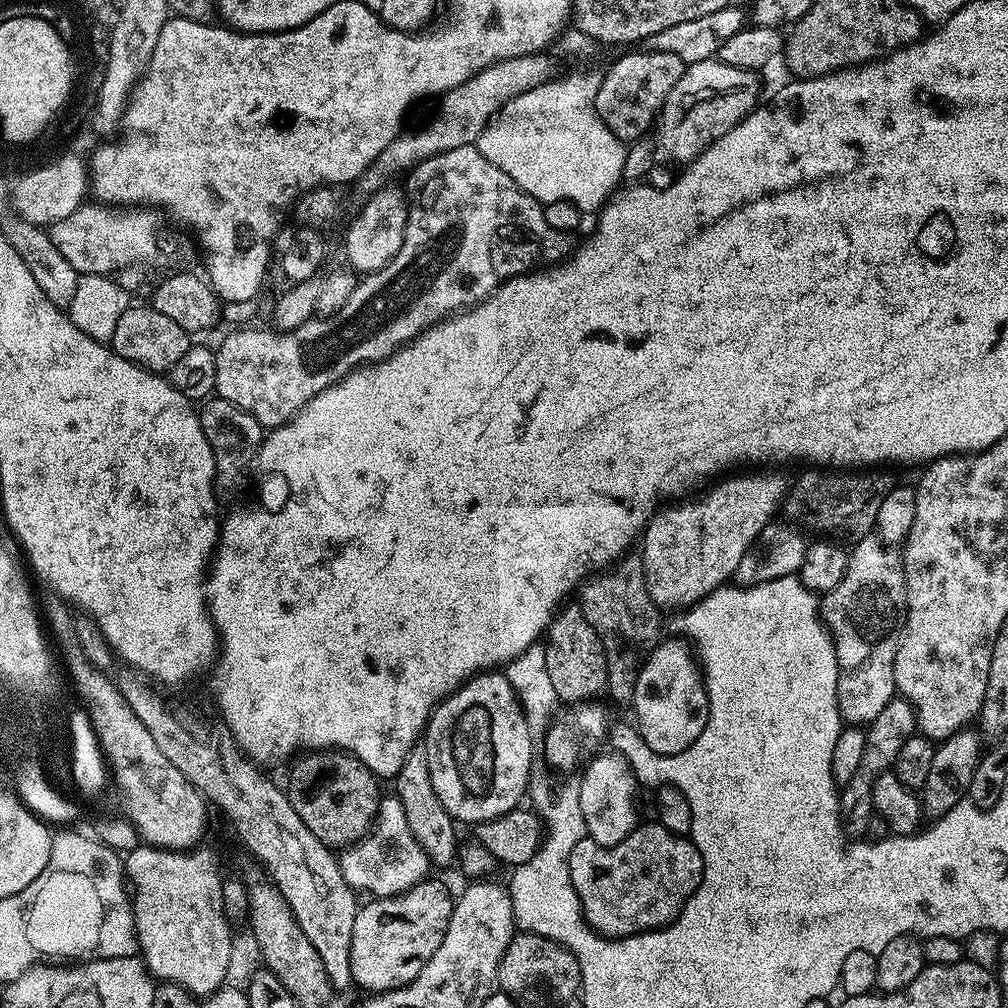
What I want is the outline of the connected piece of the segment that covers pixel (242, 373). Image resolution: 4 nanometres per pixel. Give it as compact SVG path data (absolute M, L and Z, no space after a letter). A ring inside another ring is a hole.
M473 145L459 146L456 150L449 150L440 153L436 157L422 161L416 165L410 172L412 177L412 188L416 193L411 193L410 207L408 210L408 229L404 232L404 241L398 250L398 254L394 254L394 258L390 258L390 262L386 262L386 266L382 266L378 271L374 272L374 284L367 275L361 275L356 281L356 289L354 294L350 294L352 304L356 304L356 308L348 308L348 316L352 316L352 320L348 320L348 316L344 316L344 332L340 332L340 336L336 336L336 344L328 344L328 356L332 358L332 368L320 368L320 372L308 372L308 368L300 363L298 355L298 347L296 340L289 338L287 342L280 340L280 348L288 348L288 356L292 356L292 364L288 364L288 368L284 368L284 364L264 364L264 360L272 360L272 337L275 331L264 330L259 332L256 328L240 328L237 332L232 332L224 341L221 342L220 348L215 349L216 353L216 390L215 395L221 400L228 400L234 406L238 406L242 410L246 410L254 419L259 422L261 428L271 430L280 428L295 416L296 411L304 406L306 402L310 402L310 398L314 398L322 390L326 390L332 384L337 384L343 376L349 372L355 372L357 368L373 363L378 360L385 360L391 352L395 352L401 344L411 342L420 335L426 328L437 324L444 317L455 313L457 310L463 310L473 304L484 300L490 293L495 292L509 276L522 276L525 272L535 269L544 262L559 262L573 251L574 244L571 244L569 233L554 230L554 226L550 226L550 222L546 222L546 214L540 201L534 199L530 194L526 194L526 190L522 190L514 182L514 178L510 178L510 174L506 174L506 170L498 170L498 166L494 166L494 162L490 162L478 151ZM284 372L288 372L288 376L292 376L292 380L284 380Z

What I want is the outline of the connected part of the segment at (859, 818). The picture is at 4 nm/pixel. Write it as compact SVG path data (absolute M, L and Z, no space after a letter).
M893 698L874 718L872 723L867 725L864 737L866 747L862 754L862 762L858 762L858 770L850 782L846 782L839 789L840 798L840 826L844 829L845 837L860 838L865 835L870 826L870 818L874 814L872 806L872 781L880 772L887 772L891 769L894 761L898 758L898 749L906 738L910 738L917 731L916 714L912 705L903 698Z

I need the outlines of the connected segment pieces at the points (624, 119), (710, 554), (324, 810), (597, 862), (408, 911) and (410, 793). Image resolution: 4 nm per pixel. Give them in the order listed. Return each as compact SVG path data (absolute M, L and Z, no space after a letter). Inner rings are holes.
M628 50L621 60L612 64L609 72L603 73L604 81L598 90L596 112L602 122L618 139L633 142L647 137L653 131L660 115L660 108L666 102L670 90L682 78L686 67L677 54ZM652 128L652 131L650 131Z
M736 476L733 480L728 479L721 479L712 486L717 488L709 487L709 492L701 500L665 507L648 521L648 527L642 533L642 581L660 610L687 610L716 588L727 585L736 575L742 554L746 554L761 530L775 517L772 515L775 512L777 515L786 495L786 480L780 476Z
M339 750L308 752L294 763L286 791L306 828L333 850L347 849L365 838L375 825L382 799L381 783L368 765L351 753Z
M658 822L637 823L622 842L607 848L583 839L570 850L568 869L574 890L580 899L584 920L599 935L609 938L636 936L639 932L666 928L679 916L686 902L698 890L704 877L704 859L687 835L666 830Z
M425 878L419 884L410 889L409 892L403 892L397 896L381 896L379 898L369 899L368 905L357 907L356 917L354 918L354 934L350 942L350 970L352 971L352 984L355 987L365 988L365 993L379 994L381 992L389 992L392 988L401 988L406 986L417 974L422 970L422 966L426 966L426 962L430 962L430 958L434 954L434 950L438 950L438 946L442 942L442 938L446 934L446 926L450 922L450 914L452 913L452 905L454 903L453 893L448 893L448 888L440 880L432 880L433 878Z
M423 746L410 750L394 778L394 784L396 784L394 794L402 802L402 810L406 810L410 834L414 834L414 838L422 846L422 850L428 856L429 865L436 867L437 864L440 868L448 868L452 864L453 867L458 860L457 825L446 810L446 806L442 806L438 794L434 794L434 782L430 782L430 762Z

